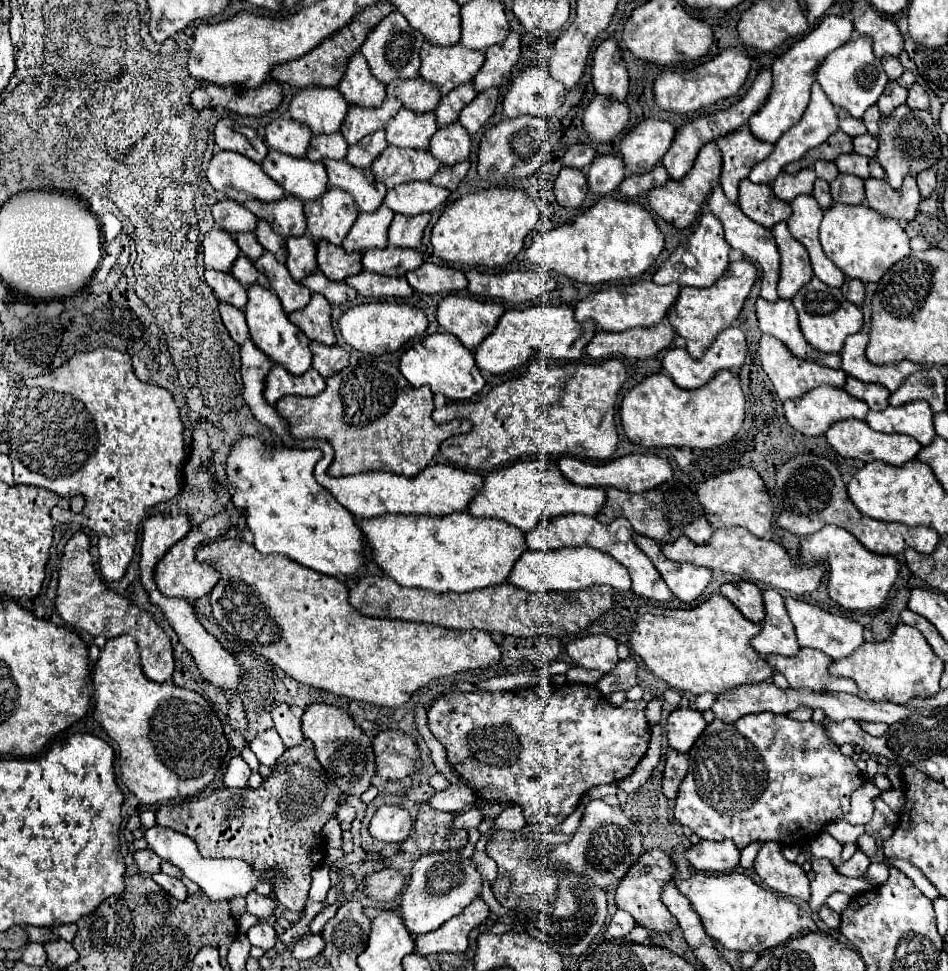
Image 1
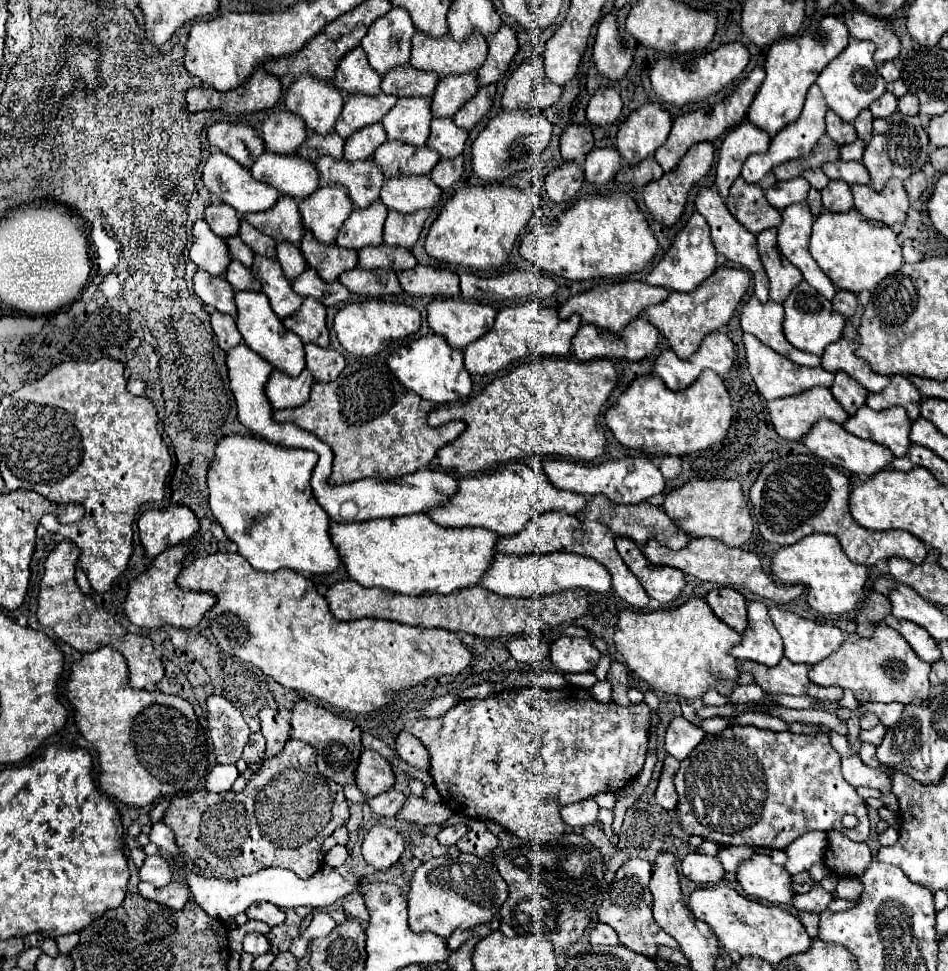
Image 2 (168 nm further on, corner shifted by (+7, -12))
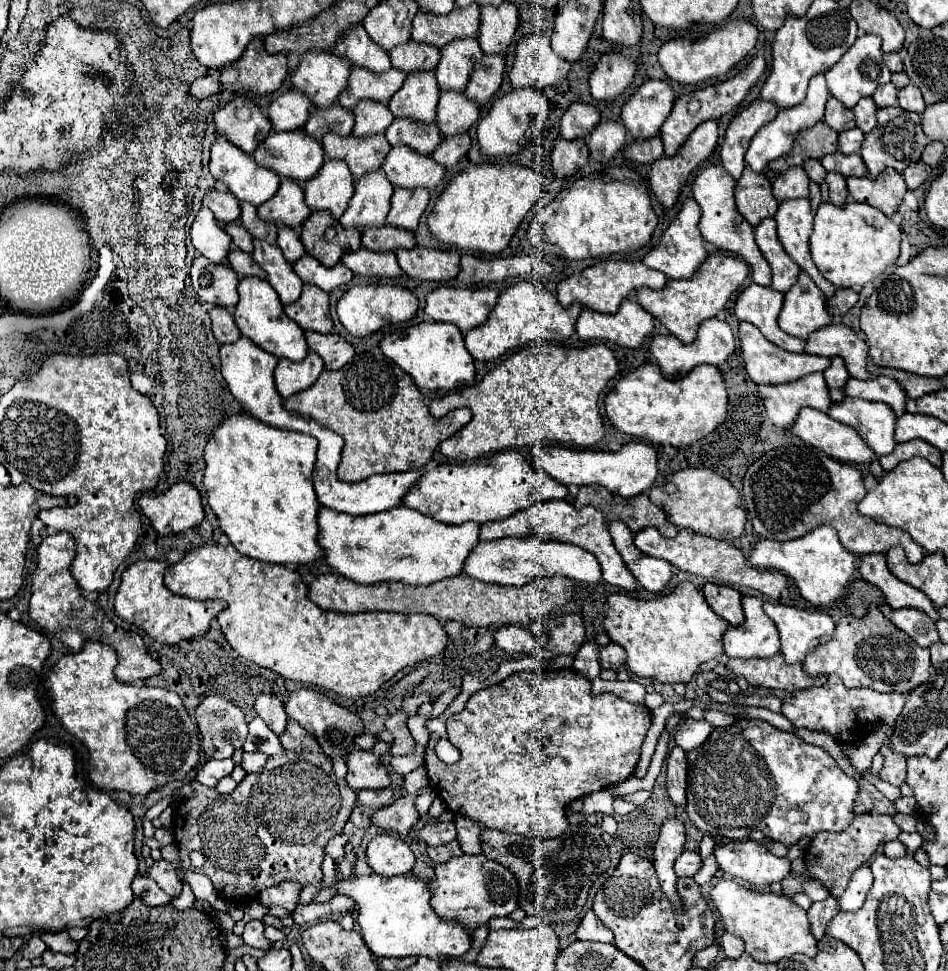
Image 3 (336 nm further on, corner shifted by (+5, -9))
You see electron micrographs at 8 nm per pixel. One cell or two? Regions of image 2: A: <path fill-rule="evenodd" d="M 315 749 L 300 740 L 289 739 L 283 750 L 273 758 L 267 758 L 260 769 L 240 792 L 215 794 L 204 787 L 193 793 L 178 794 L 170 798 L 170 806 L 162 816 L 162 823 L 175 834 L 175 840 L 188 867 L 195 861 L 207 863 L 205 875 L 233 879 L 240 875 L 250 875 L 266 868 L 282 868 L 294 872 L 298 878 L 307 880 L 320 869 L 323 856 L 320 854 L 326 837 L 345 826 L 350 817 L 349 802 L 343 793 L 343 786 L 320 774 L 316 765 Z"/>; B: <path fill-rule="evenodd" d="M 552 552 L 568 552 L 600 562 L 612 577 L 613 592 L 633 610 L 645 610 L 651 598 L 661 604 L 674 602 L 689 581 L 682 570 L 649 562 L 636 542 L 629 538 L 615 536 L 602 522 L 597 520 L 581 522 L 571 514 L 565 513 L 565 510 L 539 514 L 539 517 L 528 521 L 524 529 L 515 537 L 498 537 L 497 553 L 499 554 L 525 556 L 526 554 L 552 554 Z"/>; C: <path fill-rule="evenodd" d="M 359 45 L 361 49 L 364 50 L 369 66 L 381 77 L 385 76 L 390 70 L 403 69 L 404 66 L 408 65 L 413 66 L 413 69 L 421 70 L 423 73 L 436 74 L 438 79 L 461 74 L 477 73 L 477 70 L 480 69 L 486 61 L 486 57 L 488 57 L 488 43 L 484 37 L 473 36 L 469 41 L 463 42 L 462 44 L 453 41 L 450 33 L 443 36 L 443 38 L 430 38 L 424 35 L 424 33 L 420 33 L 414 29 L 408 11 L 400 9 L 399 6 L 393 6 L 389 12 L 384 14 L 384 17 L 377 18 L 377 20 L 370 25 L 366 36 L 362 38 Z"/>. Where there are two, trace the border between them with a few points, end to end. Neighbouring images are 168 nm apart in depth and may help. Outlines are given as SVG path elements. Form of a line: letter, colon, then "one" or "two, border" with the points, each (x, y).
A: one
B: two, border (616, 536), (615, 548), (625, 565), (650, 598)
C: two, border (416, 31), (410, 40), (409, 64)

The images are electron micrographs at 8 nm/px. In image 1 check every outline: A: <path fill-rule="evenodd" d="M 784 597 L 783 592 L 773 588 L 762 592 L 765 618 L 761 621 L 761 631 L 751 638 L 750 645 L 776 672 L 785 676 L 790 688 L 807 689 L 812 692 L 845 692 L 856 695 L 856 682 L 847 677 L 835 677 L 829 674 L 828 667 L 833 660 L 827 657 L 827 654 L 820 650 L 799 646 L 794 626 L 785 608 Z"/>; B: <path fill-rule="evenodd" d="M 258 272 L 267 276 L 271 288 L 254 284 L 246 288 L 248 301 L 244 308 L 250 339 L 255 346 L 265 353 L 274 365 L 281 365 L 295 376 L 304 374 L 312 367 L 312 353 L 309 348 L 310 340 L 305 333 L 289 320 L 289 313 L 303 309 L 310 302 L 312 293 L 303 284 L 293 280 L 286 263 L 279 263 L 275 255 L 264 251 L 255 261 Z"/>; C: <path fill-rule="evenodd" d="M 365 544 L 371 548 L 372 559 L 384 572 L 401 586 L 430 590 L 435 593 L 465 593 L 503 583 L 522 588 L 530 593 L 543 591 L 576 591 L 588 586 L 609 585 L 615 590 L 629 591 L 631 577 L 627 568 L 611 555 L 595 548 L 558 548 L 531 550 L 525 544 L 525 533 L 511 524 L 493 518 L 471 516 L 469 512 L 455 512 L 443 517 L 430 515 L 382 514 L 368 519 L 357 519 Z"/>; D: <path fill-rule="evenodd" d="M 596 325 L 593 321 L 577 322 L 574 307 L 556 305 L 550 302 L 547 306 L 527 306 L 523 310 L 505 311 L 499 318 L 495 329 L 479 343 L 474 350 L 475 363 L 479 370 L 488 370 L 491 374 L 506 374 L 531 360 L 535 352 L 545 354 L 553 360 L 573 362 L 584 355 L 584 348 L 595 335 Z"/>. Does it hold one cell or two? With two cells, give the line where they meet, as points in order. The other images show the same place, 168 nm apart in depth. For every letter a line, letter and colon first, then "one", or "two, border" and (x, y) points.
A: two, border (800, 647), (794, 655), (785, 656), (768, 653), (764, 657)
B: two, border (269, 288), (278, 297), (282, 309), (288, 314)
C: two, border (528, 549), (516, 560), (510, 569), (507, 575), (508, 582)
D: one

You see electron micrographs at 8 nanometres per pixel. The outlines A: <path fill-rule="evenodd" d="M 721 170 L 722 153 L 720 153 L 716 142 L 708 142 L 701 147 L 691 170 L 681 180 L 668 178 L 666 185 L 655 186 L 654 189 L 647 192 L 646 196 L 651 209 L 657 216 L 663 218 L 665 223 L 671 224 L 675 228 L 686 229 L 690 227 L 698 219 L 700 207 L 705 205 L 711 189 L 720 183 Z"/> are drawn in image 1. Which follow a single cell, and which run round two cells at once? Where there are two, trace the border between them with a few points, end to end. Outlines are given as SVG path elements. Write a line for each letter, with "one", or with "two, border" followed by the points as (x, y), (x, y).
A: one

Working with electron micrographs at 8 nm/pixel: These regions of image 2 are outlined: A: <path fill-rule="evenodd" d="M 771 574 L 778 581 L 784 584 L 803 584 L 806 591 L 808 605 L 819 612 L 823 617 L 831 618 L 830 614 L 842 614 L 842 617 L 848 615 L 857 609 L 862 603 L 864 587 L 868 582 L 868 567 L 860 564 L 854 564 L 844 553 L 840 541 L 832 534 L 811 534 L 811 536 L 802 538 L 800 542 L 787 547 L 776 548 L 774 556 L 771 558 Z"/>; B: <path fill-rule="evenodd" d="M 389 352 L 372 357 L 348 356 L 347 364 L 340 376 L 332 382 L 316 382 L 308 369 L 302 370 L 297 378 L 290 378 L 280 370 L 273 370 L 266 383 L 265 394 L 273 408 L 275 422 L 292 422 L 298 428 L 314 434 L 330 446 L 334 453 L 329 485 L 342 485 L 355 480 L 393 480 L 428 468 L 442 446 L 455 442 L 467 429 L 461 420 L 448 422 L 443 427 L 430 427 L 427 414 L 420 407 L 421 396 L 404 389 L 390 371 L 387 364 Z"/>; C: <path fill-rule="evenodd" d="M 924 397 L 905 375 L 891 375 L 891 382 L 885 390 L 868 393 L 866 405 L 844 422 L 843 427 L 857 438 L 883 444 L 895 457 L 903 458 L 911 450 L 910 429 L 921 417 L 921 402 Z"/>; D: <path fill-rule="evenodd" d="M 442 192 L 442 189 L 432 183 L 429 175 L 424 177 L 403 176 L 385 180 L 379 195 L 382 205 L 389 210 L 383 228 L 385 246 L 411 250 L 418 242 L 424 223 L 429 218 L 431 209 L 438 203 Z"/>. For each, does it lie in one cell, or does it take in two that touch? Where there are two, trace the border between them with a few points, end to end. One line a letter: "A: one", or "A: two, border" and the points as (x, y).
A: one
B: two, border (314, 380), (307, 401), (297, 407), (273, 411)
C: two, border (864, 405), (868, 405), (873, 410), (901, 406), (907, 412), (912, 423)
D: two, border (389, 211), (392, 210), (402, 214), (413, 213), (419, 210), (429, 211)

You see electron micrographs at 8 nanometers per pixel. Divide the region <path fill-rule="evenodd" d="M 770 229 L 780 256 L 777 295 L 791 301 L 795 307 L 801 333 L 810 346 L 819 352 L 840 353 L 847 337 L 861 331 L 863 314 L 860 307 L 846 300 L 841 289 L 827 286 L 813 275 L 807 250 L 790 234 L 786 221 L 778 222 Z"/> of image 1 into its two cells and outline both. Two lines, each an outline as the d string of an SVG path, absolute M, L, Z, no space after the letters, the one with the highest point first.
M786 221L772 226L780 256L780 278L777 286L779 298L791 300L813 275L807 250L790 234Z
M814 275L790 300L798 315L798 322L807 343L819 352L840 353L843 343L851 334L861 331L863 314L859 306L846 300L841 289L824 284Z

